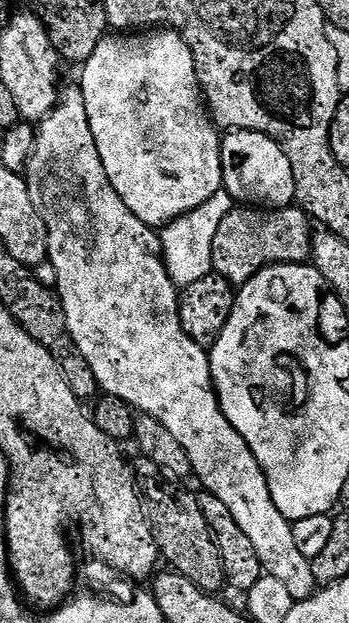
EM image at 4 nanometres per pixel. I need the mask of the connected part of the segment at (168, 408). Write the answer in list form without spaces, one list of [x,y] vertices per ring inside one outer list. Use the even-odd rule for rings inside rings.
[[[77,84],[61,90],[58,106],[43,121],[37,122],[34,146],[24,170],[28,195],[36,203],[36,211],[48,227],[48,264],[56,271],[56,292],[66,316],[66,332],[72,335],[80,355],[92,367],[98,388],[105,396],[124,399],[139,414],[156,419],[168,427],[169,433],[188,451],[193,476],[198,476],[201,488],[216,495],[224,507],[232,511],[232,519],[248,535],[256,555],[260,555],[262,572],[278,580],[297,603],[314,596],[316,586],[311,558],[304,556],[292,540],[292,522],[272,503],[272,491],[268,491],[268,479],[256,463],[256,455],[244,443],[240,431],[228,423],[218,402],[214,380],[210,370],[210,354],[202,349],[184,331],[178,310],[179,286],[168,275],[166,261],[162,258],[161,236],[146,225],[116,195],[116,187],[104,171],[96,139],[92,139],[92,127],[88,123],[88,111],[84,107],[84,95]]]

